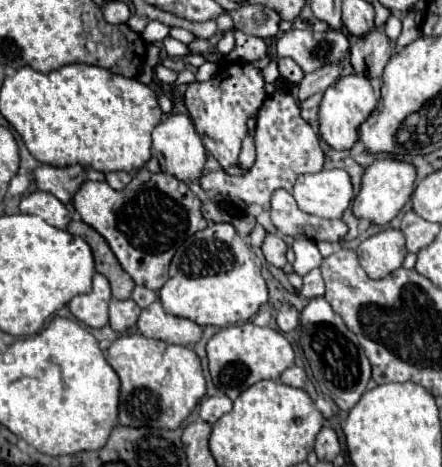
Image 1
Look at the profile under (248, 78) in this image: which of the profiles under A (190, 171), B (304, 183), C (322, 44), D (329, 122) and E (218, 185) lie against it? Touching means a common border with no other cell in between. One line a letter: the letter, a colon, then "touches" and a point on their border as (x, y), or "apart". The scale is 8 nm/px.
A: touches (196, 132)
B: apart
C: apart
D: apart
E: touches (231, 174)

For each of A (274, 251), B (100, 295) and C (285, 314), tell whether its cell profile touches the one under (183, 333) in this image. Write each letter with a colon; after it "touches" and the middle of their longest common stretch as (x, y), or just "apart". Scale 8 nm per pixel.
A: apart
B: apart
C: apart

